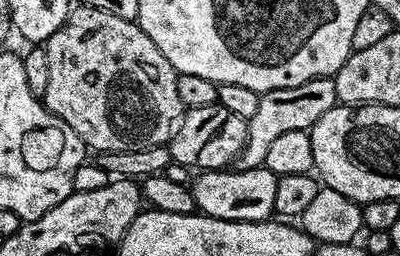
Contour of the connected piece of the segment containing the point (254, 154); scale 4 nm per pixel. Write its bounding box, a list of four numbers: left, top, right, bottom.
[236,77,339,169]

